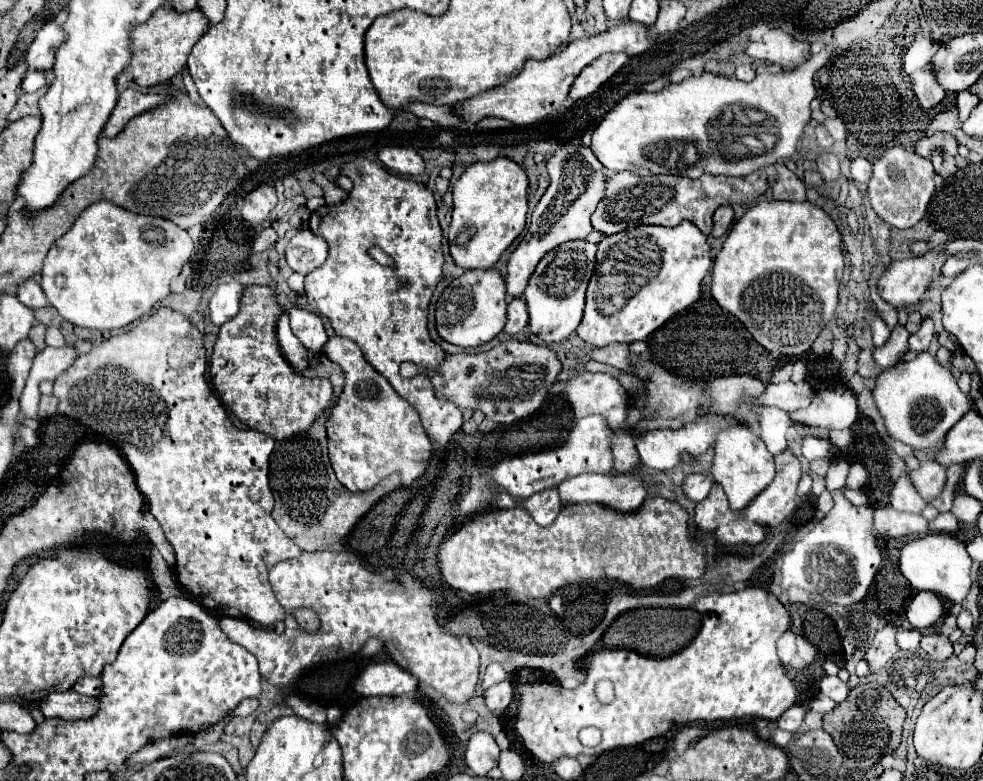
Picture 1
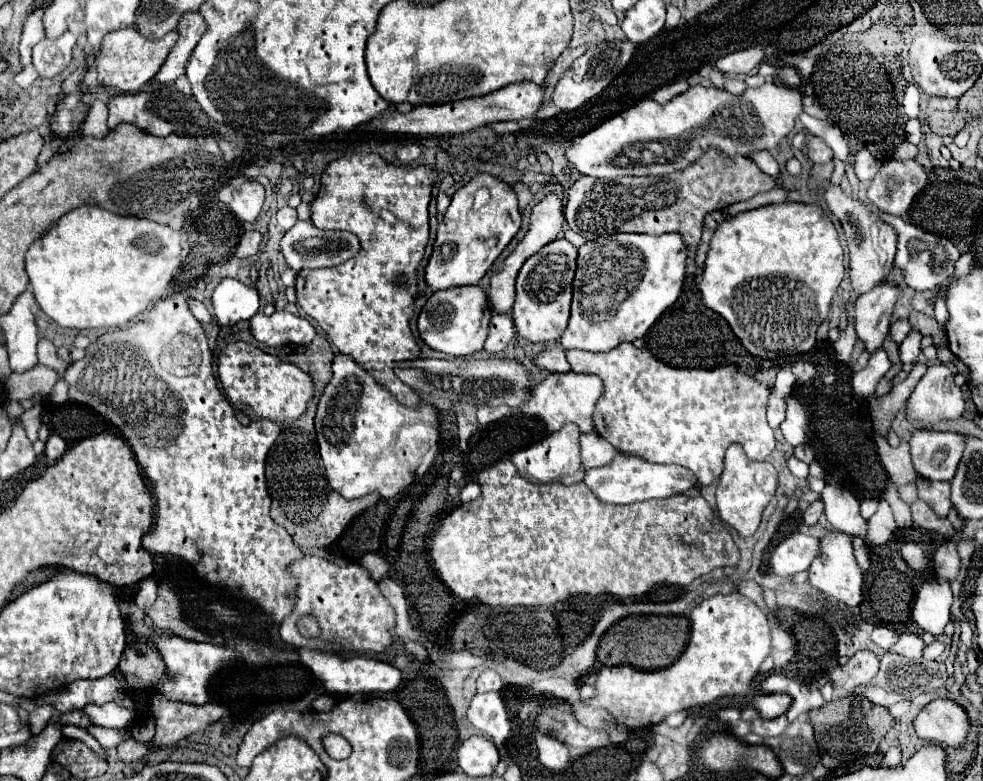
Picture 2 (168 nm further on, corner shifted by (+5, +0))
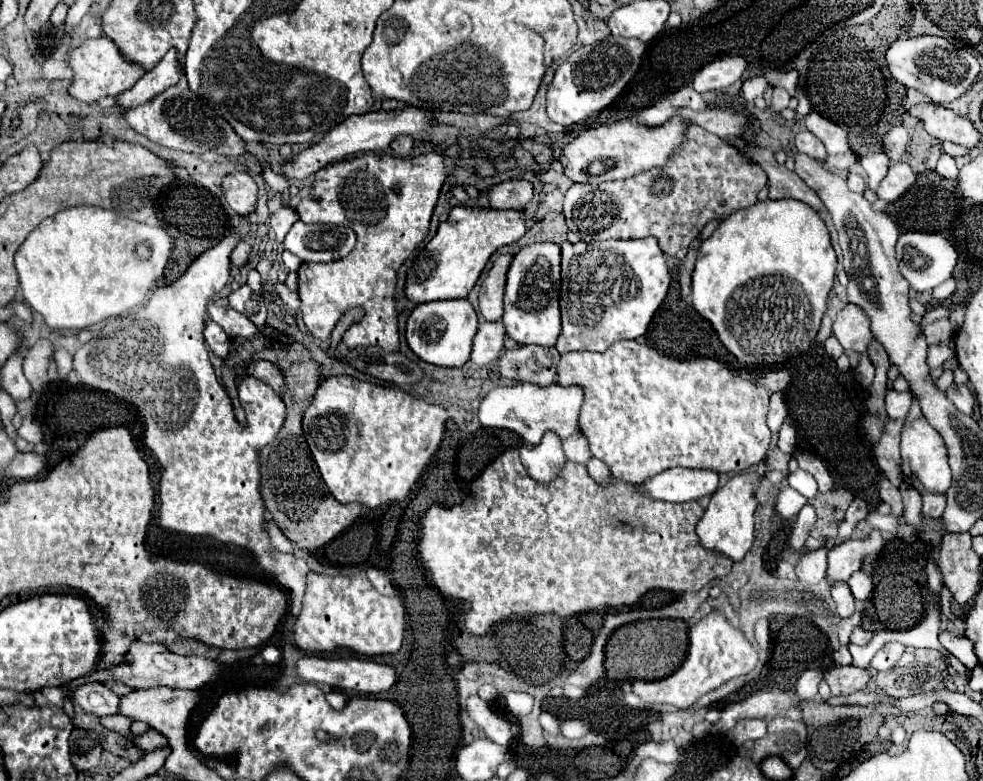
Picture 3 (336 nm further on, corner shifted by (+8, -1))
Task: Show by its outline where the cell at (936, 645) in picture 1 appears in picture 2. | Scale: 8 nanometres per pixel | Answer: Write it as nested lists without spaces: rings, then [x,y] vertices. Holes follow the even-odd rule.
[[[902,632],[896,640],[896,644],[892,648],[888,648],[888,652],[896,652],[906,658],[920,658],[922,650],[924,650],[924,642],[920,640],[918,634],[912,634],[912,632]]]

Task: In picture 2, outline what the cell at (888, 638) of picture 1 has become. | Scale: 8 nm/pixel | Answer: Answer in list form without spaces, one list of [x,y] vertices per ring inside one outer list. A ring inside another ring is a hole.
[[[866,650],[856,652],[846,664],[828,670],[834,684],[834,698],[852,694],[858,686],[868,684],[878,672],[878,658]]]

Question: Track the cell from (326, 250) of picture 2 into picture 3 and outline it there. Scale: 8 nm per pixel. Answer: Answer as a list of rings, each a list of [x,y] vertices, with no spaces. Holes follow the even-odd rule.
[[[295,221],[289,229],[283,247],[301,261],[329,263],[347,257],[355,247],[355,233],[343,225],[307,225]]]

